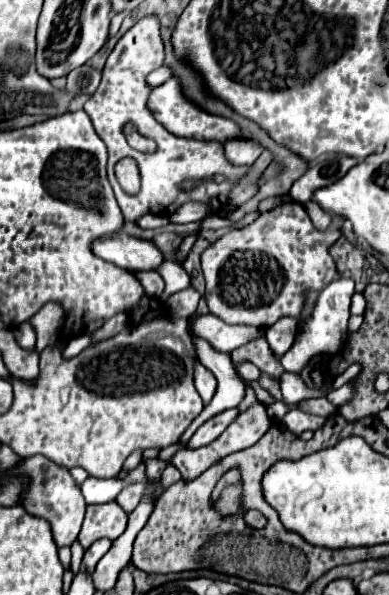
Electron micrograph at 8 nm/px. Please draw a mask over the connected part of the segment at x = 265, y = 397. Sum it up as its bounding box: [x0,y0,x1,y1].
[247,381,276,406]

